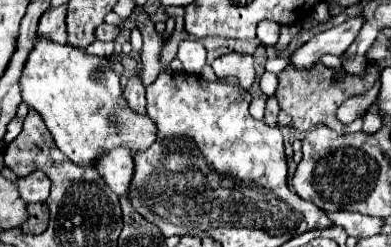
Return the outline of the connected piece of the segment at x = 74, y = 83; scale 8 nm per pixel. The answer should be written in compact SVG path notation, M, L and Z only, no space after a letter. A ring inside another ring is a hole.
M37 35L25 61L19 85L23 101L43 117L57 147L73 163L93 165L103 151L117 145L125 145L131 153L137 153L151 147L155 141L157 129L153 121L127 109L119 75L115 75L105 59L89 55L85 49L77 49L69 43L57 45L55 41ZM111 115L117 115L119 127L109 125Z

